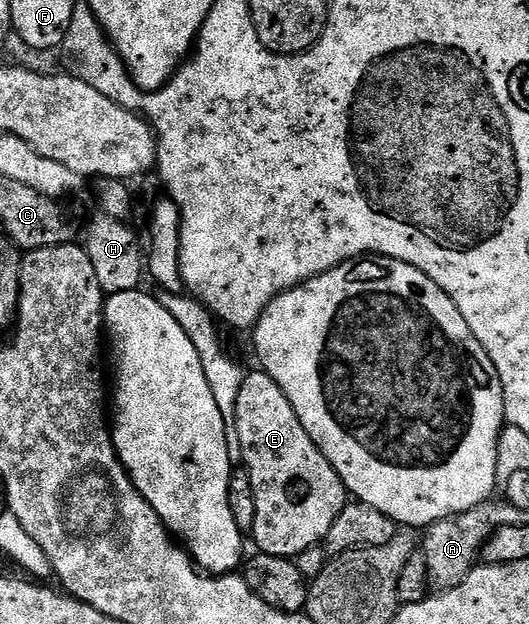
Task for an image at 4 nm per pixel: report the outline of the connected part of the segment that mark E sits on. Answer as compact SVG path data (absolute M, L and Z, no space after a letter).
M260 369L250 370L243 385L239 385L239 397L235 401L235 429L239 433L241 463L249 474L249 483L253 486L253 539L257 542L256 550L262 555L274 555L284 559L293 559L302 555L307 549L324 544L335 517L344 509L347 492L339 473L323 457L319 445L311 441L303 421L295 413L287 393Z

